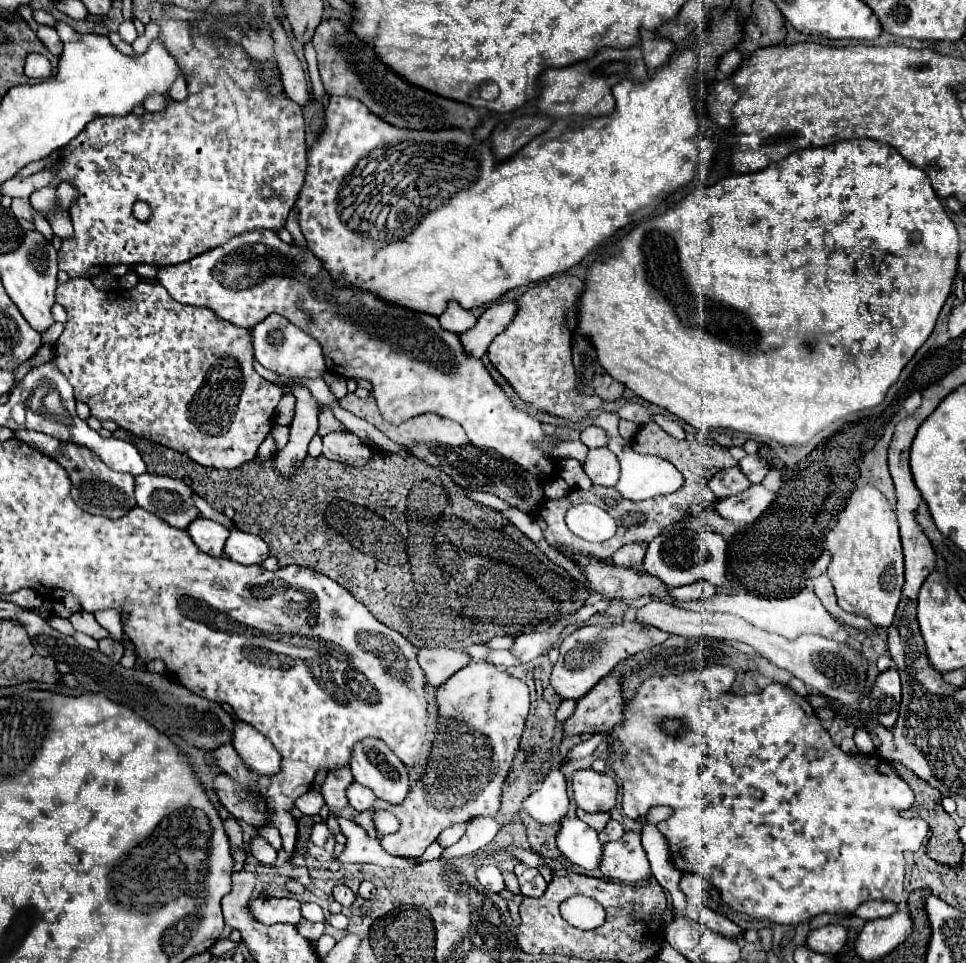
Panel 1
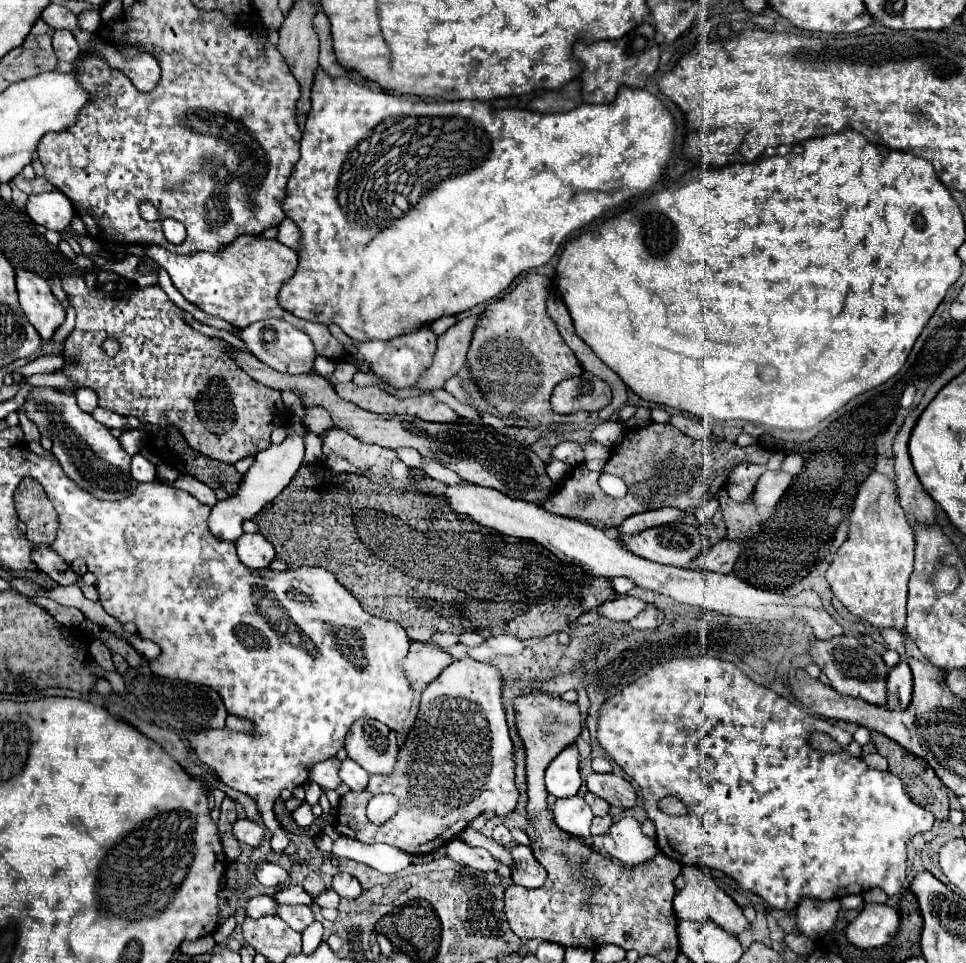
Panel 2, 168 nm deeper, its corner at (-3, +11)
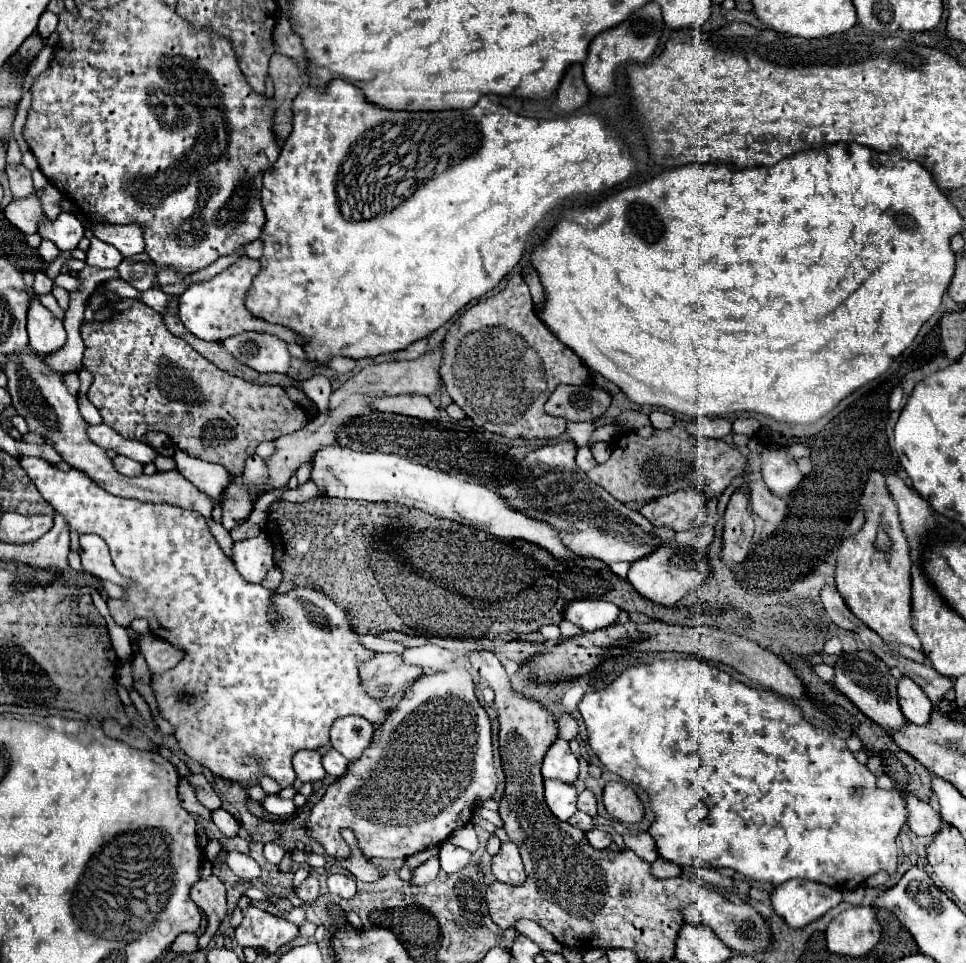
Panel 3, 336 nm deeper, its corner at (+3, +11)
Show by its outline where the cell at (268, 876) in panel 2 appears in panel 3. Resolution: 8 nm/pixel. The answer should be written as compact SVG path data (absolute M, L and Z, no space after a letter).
M229 852L227 856L227 866L243 880L247 882L255 882L255 880L261 880L263 876L263 870L261 866L247 854L239 854L239 852Z

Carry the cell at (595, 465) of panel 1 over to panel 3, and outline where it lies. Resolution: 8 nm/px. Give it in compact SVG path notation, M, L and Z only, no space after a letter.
M583 446L583 448L579 448L579 452L577 452L577 466L581 468L581 470L591 470L593 466L595 466L597 462L593 460L593 456L591 456L591 450L587 448L587 446Z

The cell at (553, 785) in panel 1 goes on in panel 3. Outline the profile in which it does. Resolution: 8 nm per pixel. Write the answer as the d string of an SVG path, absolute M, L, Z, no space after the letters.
M555 740L551 750L547 750L541 774L545 780L561 780L565 784L573 784L579 774L579 762L569 748L567 740Z

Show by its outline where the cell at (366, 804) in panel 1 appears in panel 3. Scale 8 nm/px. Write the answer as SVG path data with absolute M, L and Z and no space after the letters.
M329 750L325 756L323 756L323 766L327 770L327 774L331 774L333 778L343 778L347 774L347 758L341 756L337 750Z

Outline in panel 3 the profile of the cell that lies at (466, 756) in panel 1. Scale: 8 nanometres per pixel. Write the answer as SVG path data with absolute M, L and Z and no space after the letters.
M467 670L435 672L421 676L405 692L395 712L391 712L385 724L375 730L371 748L363 752L361 760L349 764L349 772L343 780L337 780L327 788L323 800L311 808L307 832L337 860L347 860L347 856L351 856L351 846L341 838L341 828L353 830L357 848L367 860L407 858L449 840L455 830L463 828L471 820L479 802L493 798L495 790L497 774L493 766L491 720L475 696L475 682L471 674L467 674Z

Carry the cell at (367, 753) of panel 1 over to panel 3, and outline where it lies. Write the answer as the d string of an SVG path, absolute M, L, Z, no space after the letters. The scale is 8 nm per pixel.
M347 716L335 720L331 726L331 746L347 760L355 762L369 748L375 726L361 716Z

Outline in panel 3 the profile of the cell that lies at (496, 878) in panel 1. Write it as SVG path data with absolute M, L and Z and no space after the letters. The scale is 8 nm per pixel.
M443 842L439 850L439 858L441 858L441 870L451 874L451 872L459 872L471 862L471 852L465 848L453 846L451 842Z

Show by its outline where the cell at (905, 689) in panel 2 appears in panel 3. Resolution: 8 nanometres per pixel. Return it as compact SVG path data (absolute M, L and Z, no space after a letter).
M903 676L897 684L897 698L903 716L913 724L927 724L929 714L933 710L931 700L925 696L925 692L907 676Z

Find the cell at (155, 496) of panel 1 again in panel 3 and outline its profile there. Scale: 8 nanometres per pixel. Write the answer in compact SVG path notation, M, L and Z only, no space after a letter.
M115 456L113 464L125 476L139 476L139 474L143 474L143 464L139 464L139 462L135 462L135 460L127 458L127 456Z

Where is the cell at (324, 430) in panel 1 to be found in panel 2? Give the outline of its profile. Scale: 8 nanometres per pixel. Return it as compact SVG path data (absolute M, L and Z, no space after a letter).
M317 406L307 408L305 418L303 418L303 424L305 424L307 430L311 430L315 434L321 434L321 432L325 432L325 430L329 430L333 426L329 412L323 410L323 408L317 408Z

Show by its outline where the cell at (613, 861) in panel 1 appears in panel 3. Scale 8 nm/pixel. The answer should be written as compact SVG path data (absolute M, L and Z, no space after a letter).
M601 828L589 830L589 832L587 832L587 840L589 840L589 844L591 844L593 848L597 848L597 850L605 850L605 848L609 848L609 846L613 844L613 836L611 836L609 832L601 830Z

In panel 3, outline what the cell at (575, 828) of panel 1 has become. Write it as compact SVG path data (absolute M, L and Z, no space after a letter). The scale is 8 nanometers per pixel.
M545 780L545 802L549 810L563 822L567 822L577 812L575 788L559 780Z

